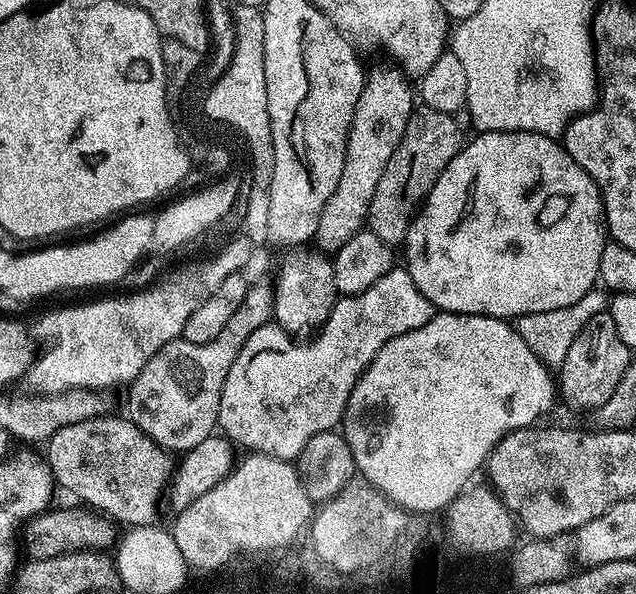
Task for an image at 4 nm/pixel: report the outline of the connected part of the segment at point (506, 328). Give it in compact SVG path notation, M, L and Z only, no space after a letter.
M439 312L429 324L389 340L389 344L385 344L385 348L381 348L381 352L377 352L377 356L367 365L367 369L363 371L349 396L347 407L343 412L341 433L351 449L356 471L366 481L370 482L376 490L381 491L385 497L391 499L396 506L402 506L404 510L410 510L416 514L430 515L431 510L440 509L439 511L442 511L451 505L451 501L458 494L463 493L465 487L470 483L467 481L470 480L471 474L477 473L478 470L480 473L491 449L506 434L540 421L539 413L551 402L551 390L553 394L552 375L548 373L536 354L527 347L525 340L521 340L521 336L516 334L506 321L498 318Z

